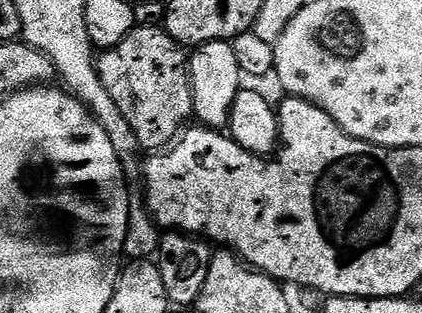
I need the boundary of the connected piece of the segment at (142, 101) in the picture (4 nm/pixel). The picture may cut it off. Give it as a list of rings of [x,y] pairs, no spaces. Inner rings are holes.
[[[160,25],[134,26],[115,48],[96,55],[97,69],[111,100],[135,128],[139,144],[149,152],[168,147],[190,125],[193,118],[193,93],[189,83],[189,54]]]

